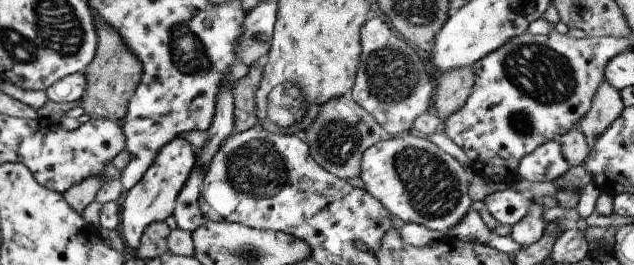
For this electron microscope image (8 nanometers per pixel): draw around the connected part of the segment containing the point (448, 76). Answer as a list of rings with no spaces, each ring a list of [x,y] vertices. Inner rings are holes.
[[[460,66],[442,72],[437,79],[438,89],[436,89],[436,99],[434,99],[433,106],[442,121],[466,103],[470,92],[473,91],[474,82],[473,66]]]

